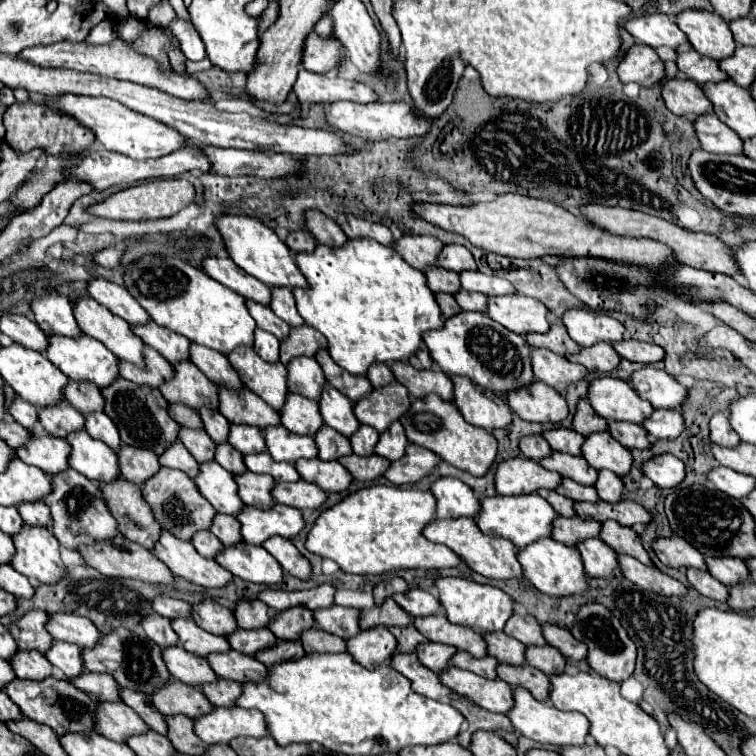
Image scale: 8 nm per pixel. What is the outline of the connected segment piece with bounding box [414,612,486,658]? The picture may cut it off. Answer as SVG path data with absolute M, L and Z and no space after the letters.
M442 612L432 614L432 616L418 616L418 618L414 618L414 626L430 642L454 646L458 650L464 650L464 652L476 656L476 658L486 656L482 634L474 632L472 628L450 624Z

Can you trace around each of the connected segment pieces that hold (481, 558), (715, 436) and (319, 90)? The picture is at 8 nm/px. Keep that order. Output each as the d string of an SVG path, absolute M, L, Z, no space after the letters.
M446 518L446 520L432 520L424 528L424 536L430 542L438 542L448 546L454 554L458 554L470 570L476 574L482 574L486 578L496 580L508 580L508 578L522 578L520 562L516 560L516 546L504 538L498 536L486 536L476 526L474 518Z
M718 412L710 418L708 422L710 426L710 440L714 444L720 444L720 446L726 446L726 448L732 448L732 446L738 446L740 444L740 438L738 434L728 426L728 416L724 412Z
M304 68L298 72L298 80L294 84L294 94L302 104L316 104L316 102L360 102L370 104L378 100L378 94L362 84L350 82L340 76L326 76L326 74L312 74Z

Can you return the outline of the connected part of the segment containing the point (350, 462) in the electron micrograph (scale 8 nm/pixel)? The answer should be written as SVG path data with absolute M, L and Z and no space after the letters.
M356 454L342 456L342 458L338 458L338 462L346 466L346 470L352 474L352 478L366 480L366 482L382 476L384 470L390 466L390 462L386 458L380 458L380 456L356 456Z

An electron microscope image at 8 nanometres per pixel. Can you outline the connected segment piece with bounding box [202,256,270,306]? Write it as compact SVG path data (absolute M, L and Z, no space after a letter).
M204 256L202 268L210 278L232 288L240 296L268 306L270 288L266 284L262 284L258 278L254 278L254 276L246 274L242 268L238 268L228 256Z

